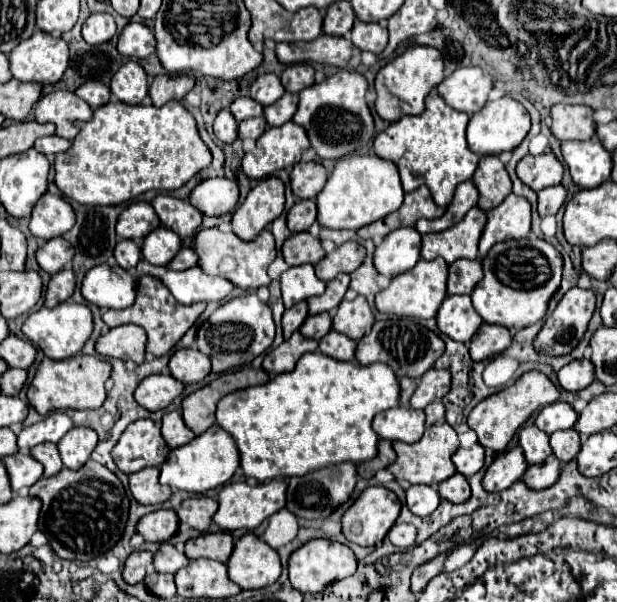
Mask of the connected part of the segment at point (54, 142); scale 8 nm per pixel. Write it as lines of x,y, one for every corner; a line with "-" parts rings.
45,136
45,138
35,140
35,144
33,144
33,148
37,152
45,154
47,158
53,158
59,152
67,152
69,146
71,146
71,142
65,138
59,138
59,136

